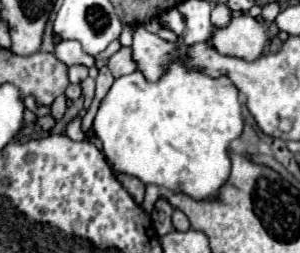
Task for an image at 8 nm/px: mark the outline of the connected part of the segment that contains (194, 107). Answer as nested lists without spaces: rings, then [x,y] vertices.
[[[173,63],[167,73],[151,83],[139,71],[119,77],[107,97],[101,101],[97,117],[93,121],[93,131],[103,143],[105,157],[121,173],[133,175],[145,185],[153,183],[159,189],[185,193],[195,201],[217,199],[219,189],[229,179],[231,171],[231,141],[243,133],[243,113],[239,103],[239,91],[227,77],[215,81],[199,71],[189,71],[183,63]]]

